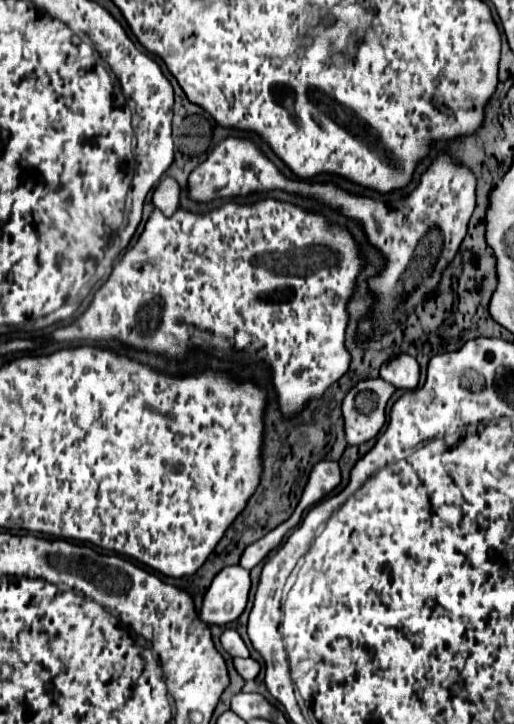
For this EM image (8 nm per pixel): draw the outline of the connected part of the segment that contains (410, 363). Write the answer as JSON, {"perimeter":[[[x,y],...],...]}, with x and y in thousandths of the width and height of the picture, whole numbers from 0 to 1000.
{"perimeter":[[[780,489],[741,506],[741,522],[768,536],[807,539],[815,530],[815,503],[804,492]]]}

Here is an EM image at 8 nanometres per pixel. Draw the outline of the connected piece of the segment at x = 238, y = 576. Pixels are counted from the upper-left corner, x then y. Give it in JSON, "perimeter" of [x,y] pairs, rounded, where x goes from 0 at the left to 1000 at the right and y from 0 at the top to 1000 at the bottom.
{"perimeter":[[[446,782],[434,785],[407,809],[395,837],[387,845],[387,854],[399,862],[422,862],[438,865],[453,856],[461,856],[481,834],[488,801],[484,790],[469,782]]]}

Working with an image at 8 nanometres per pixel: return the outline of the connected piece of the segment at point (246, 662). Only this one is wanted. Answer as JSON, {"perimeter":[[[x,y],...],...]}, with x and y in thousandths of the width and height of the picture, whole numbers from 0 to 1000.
{"perimeter":[[[453,909],[453,917],[473,939],[492,939],[504,931],[504,914],[492,909]]]}

